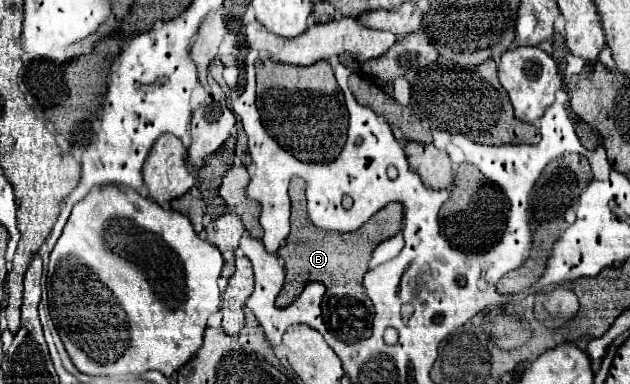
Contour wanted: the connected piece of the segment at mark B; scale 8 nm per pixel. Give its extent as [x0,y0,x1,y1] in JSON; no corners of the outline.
[276,178,402,342]

